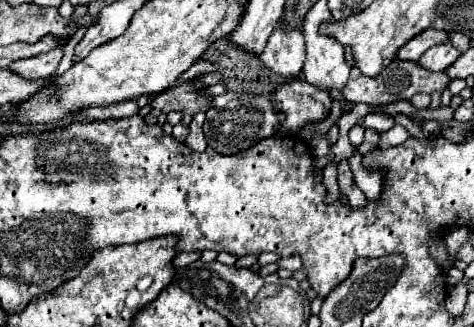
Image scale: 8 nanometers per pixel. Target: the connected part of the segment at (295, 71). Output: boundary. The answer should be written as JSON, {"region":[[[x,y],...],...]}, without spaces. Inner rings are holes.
{"region":[[[277,27],[261,53],[261,61],[269,71],[281,75],[285,81],[299,77],[305,61],[303,33],[299,29],[285,33],[281,27]]]}

